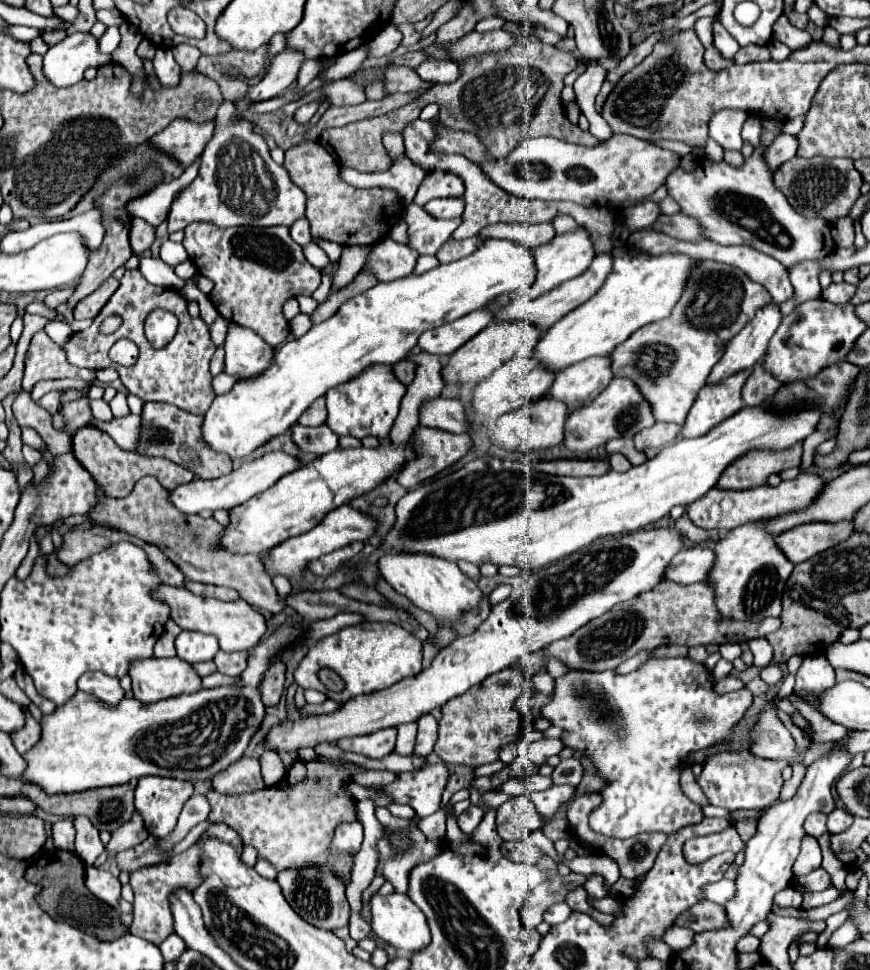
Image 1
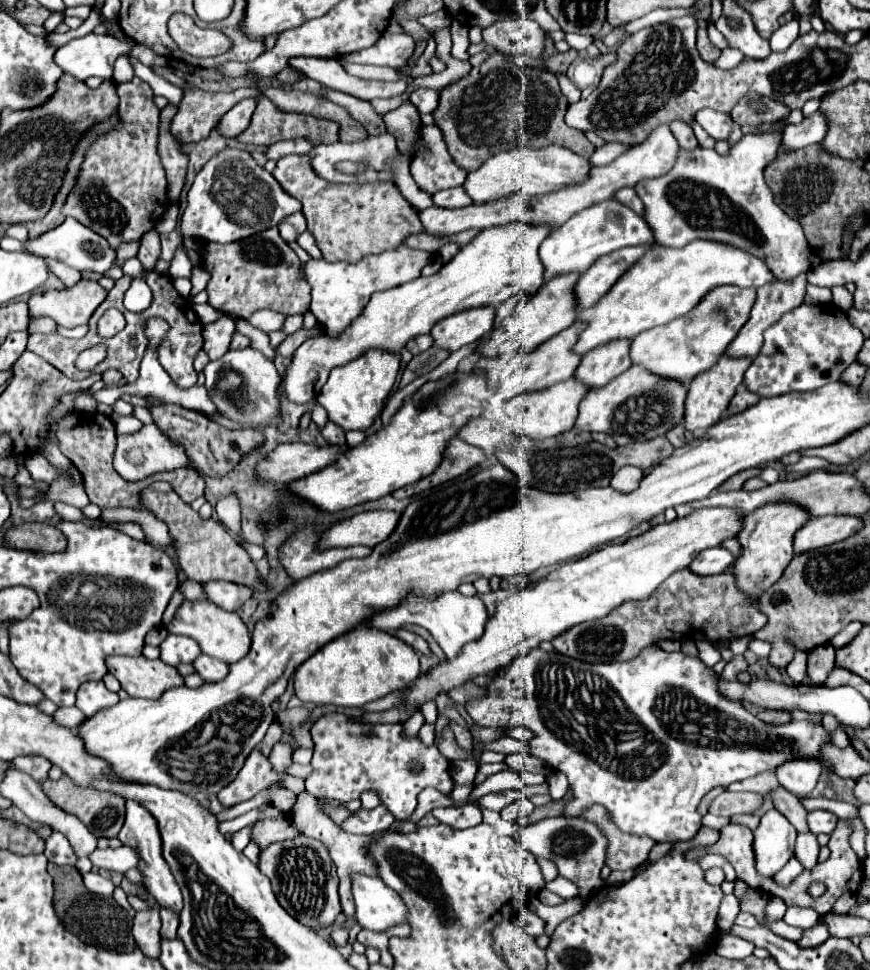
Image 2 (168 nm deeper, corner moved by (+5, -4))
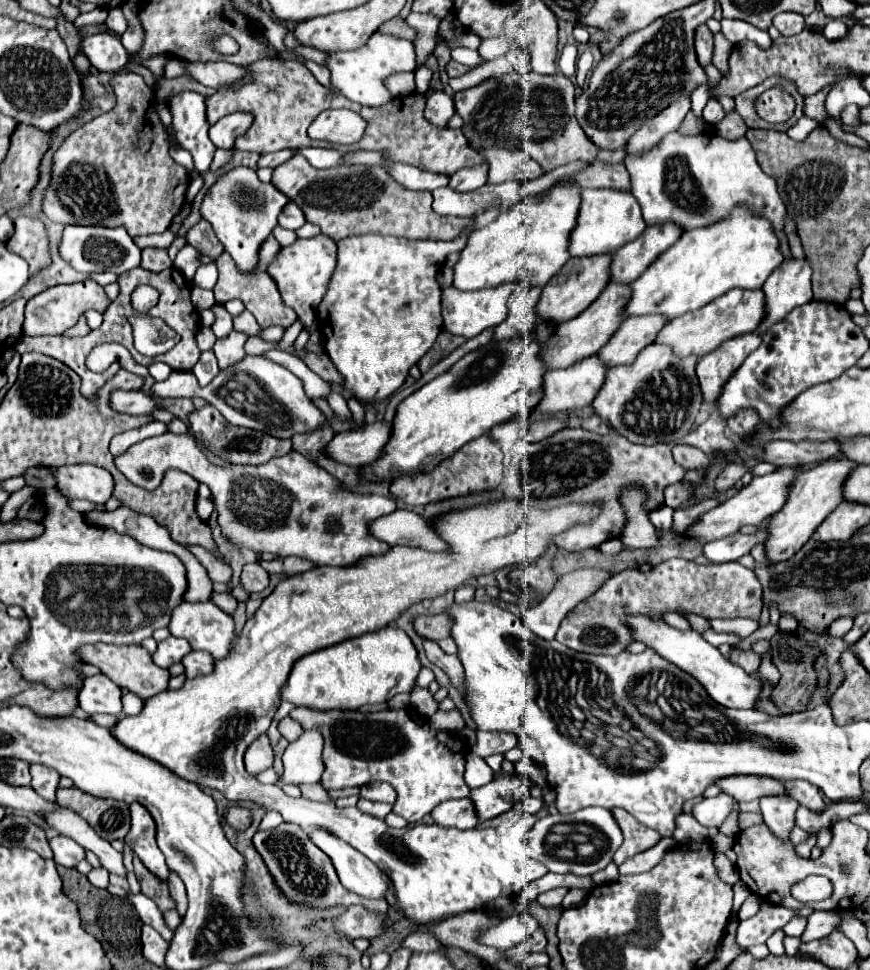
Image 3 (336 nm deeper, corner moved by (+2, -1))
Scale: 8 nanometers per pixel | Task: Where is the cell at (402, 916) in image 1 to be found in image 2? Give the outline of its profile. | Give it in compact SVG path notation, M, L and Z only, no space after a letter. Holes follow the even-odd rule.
M353 874L355 920L371 932L387 932L407 922L403 898L377 876Z

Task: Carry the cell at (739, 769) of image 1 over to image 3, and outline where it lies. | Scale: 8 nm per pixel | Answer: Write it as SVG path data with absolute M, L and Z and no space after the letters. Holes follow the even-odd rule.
M720 793L712 799L702 799L700 803L696 803L692 807L692 815L704 827L720 827L724 823L724 819L728 817L732 805L734 805L734 799Z

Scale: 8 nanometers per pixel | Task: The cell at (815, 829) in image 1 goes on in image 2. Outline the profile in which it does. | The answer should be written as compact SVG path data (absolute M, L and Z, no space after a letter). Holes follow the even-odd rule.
M777 788L773 794L771 794L773 802L775 802L775 808L797 828L797 832L809 832L809 826L807 826L807 810L801 806L799 798L789 794L785 788Z

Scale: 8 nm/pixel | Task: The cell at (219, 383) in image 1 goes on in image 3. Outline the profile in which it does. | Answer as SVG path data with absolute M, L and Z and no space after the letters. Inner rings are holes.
M154 362L148 369L150 369L150 375L152 375L156 381L164 381L172 372L172 369L166 365L166 363L162 362Z

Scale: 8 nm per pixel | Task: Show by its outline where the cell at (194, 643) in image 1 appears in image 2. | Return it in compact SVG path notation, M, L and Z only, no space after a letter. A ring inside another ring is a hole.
M169 634L161 644L161 660L169 666L193 664L199 654L201 654L199 644L189 636Z

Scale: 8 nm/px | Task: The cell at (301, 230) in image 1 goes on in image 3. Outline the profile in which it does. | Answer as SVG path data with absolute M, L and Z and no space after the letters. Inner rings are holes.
M290 201L290 203L284 207L284 211L278 215L278 225L284 227L284 229L296 231L296 229L300 229L304 223L306 223L306 221L304 221L304 213L302 213L300 207L296 207L296 203L292 203L292 201Z

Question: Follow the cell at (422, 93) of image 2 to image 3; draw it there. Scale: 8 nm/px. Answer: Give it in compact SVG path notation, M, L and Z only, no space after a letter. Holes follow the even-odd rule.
M436 91L436 93L432 93L432 95L428 97L424 115L426 115L426 119L428 119L432 125L436 125L436 127L440 127L440 129L448 127L448 121L452 119L454 113L456 113L454 101L452 101L452 97L448 97L444 91Z

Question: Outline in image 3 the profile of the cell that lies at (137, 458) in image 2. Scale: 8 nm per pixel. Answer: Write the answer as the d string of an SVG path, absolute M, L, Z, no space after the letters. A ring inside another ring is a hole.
M164 433L160 437L144 439L142 443L136 443L128 453L114 459L116 467L138 487L144 489L156 489L168 469L180 469L188 475L192 475L198 483L204 483L210 487L212 501L218 513L218 525L222 529L222 535L238 545L248 547L256 553L276 553L280 557L302 557L316 565L332 565L332 567L348 567L352 563L358 563L362 557L374 557L384 555L390 551L392 545L376 539L368 531L368 523L382 515L390 515L398 509L398 503L394 499L382 497L382 495L360 495L354 491L342 489L342 483L330 475L326 469L314 465L304 455L290 451L284 457L270 459L264 465L214 465L208 461L208 457L200 451L192 435L174 435Z

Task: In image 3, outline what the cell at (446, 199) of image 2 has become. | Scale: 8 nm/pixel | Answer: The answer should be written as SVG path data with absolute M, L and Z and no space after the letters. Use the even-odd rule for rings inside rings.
M482 163L456 171L450 179L450 187L456 191L474 191L476 187L486 185L486 181L488 181L488 163Z

